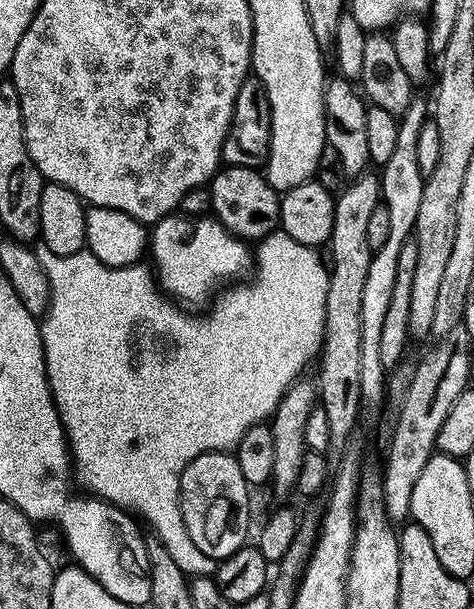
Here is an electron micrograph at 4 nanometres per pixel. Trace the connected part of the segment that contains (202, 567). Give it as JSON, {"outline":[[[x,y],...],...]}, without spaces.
{"outline":[[[280,230],[272,232],[256,245],[255,272],[257,268],[257,277],[250,284],[237,282],[218,291],[208,305],[209,316],[201,317],[188,316],[185,313],[188,311],[184,307],[178,306],[170,297],[164,295],[150,269],[148,272],[147,269],[141,268],[142,266],[112,268],[99,262],[99,258],[95,258],[95,254],[88,250],[66,256],[51,254],[44,250],[37,252],[39,262],[49,279],[49,306],[40,321],[41,341],[45,351],[45,375],[49,381],[49,391],[53,394],[53,405],[57,407],[57,413],[61,415],[61,426],[65,430],[65,439],[69,445],[71,468],[75,473],[76,483],[78,480],[89,491],[86,493],[122,510],[128,510],[142,521],[145,519],[150,524],[148,527],[151,532],[162,540],[163,546],[170,551],[171,558],[189,578],[213,576],[215,561],[207,558],[207,554],[203,554],[203,550],[195,546],[191,534],[187,534],[187,526],[183,526],[181,475],[191,461],[203,454],[229,452],[236,449],[237,443],[241,441],[243,434],[247,434],[250,426],[272,417],[281,396],[300,377],[297,375],[304,370],[305,363],[312,356],[314,359],[325,334],[325,303],[329,285],[329,270],[322,253],[321,256],[319,253],[317,248],[309,248],[305,244],[295,242],[295,238],[291,238],[285,232]]]}

